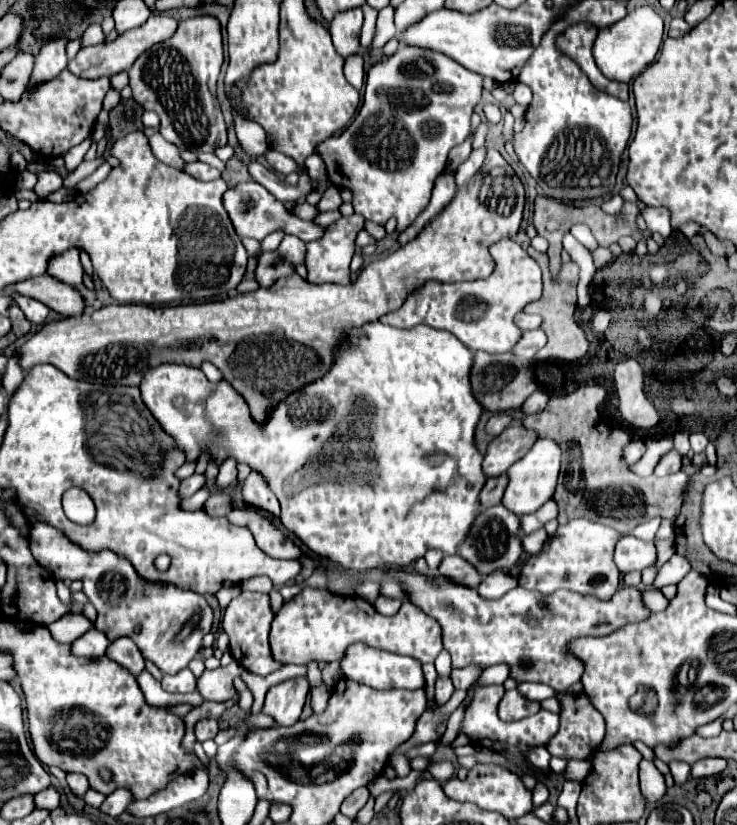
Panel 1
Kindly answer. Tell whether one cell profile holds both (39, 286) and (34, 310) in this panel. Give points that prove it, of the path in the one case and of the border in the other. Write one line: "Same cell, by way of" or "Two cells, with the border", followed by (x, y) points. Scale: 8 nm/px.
Two cells, with the border (10, 292), (22, 294), (23, 296), (31, 297), (32, 299), (37, 299), (38, 301), (44, 303), (44, 305), (47, 305), (51, 310)

